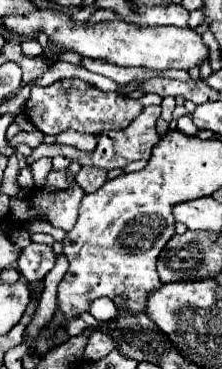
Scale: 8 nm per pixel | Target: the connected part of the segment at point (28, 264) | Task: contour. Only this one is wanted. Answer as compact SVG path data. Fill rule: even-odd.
M32 242L22 250L18 258L18 272L22 274L22 278L26 278L26 282L36 282L44 280L44 276L54 268L54 264L56 256L52 248Z

